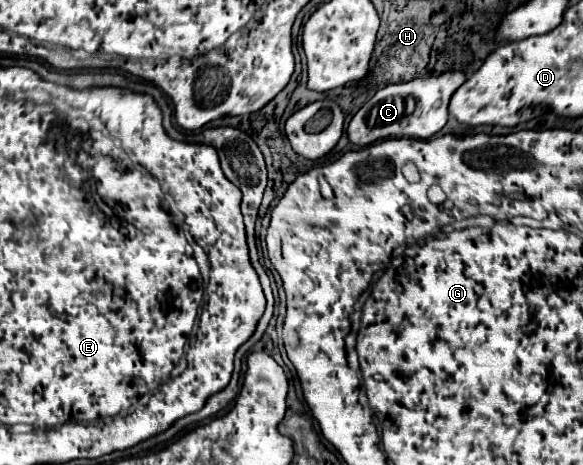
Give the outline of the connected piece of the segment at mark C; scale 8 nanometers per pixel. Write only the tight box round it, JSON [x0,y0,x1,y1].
[347,71,465,145]

